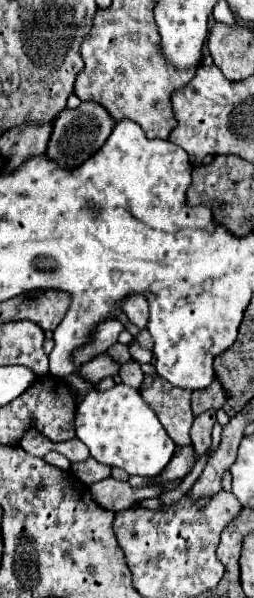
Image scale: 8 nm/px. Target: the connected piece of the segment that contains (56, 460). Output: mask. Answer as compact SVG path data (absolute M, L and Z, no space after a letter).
M48 452L48 454L44 456L44 460L46 460L48 464L52 464L52 466L60 468L60 470L68 470L68 468L70 468L68 458L64 458L64 456L62 456L62 454L58 454L58 452Z

